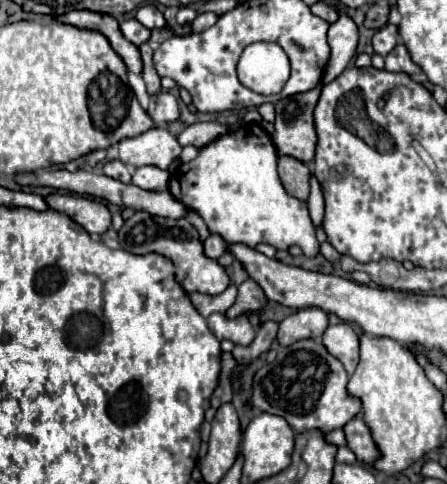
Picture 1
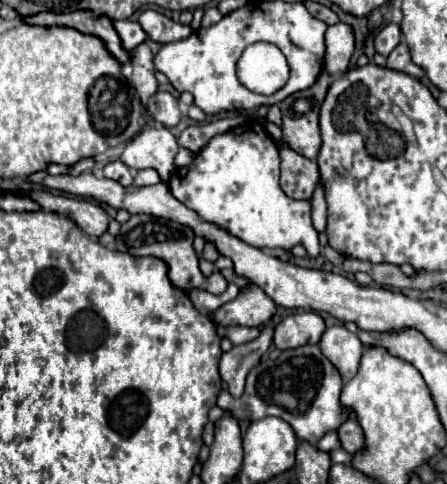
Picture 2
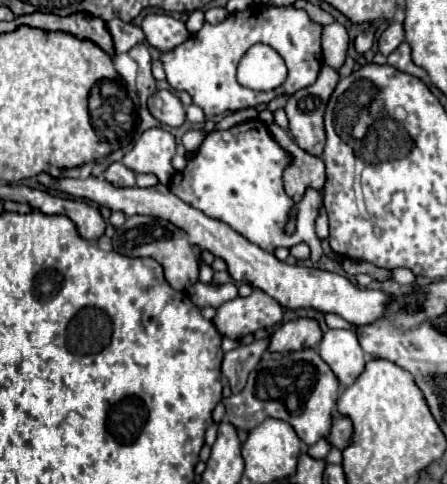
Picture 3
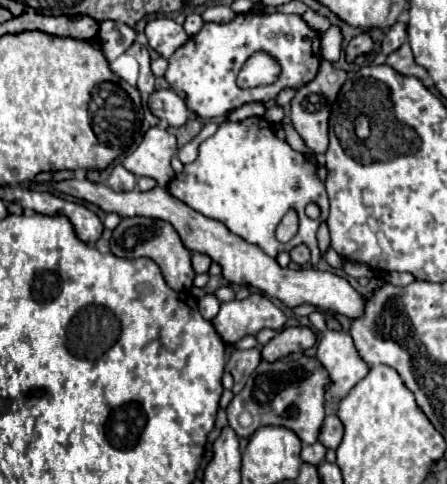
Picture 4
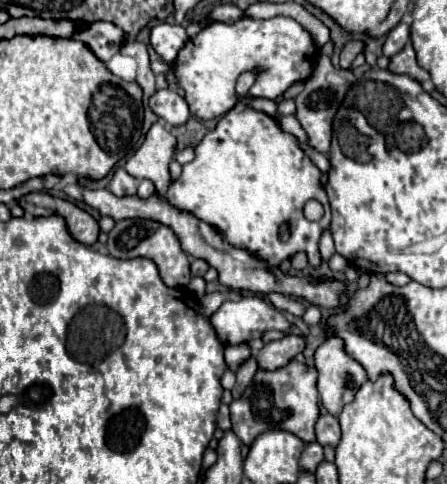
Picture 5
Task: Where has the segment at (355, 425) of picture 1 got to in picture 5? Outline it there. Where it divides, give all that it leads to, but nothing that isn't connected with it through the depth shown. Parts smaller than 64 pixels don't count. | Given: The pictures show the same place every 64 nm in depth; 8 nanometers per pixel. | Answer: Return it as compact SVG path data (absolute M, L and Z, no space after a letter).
M324 414L324 416L318 418L318 422L316 422L316 440L322 446L336 448L336 444L340 442L340 424L338 424L336 416Z

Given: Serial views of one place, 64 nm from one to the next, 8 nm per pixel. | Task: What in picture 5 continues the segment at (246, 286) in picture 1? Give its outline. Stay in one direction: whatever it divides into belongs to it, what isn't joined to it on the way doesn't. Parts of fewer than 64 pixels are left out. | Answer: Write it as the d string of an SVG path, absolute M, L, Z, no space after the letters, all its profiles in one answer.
M244 296L238 302L226 300L210 318L222 344L242 344L260 338L266 330L288 332L290 322L280 310L260 296Z

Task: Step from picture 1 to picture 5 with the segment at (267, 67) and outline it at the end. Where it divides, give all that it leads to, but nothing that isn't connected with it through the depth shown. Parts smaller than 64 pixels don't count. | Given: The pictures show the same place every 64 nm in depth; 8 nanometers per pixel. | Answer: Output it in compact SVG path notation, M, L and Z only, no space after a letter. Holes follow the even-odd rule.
M256 70L252 72L244 72L240 74L238 82L236 82L236 92L240 94L240 102L220 118L220 122L216 124L214 130L210 130L202 142L196 146L196 158L188 164L184 164L184 170L180 174L178 180L174 180L168 186L166 198L170 200L172 206L180 208L180 210L188 210L192 212L196 218L216 226L226 240L232 246L238 248L246 248L252 254L264 258L266 262L270 262L272 266L280 266L280 262L284 258L290 258L296 252L306 252L310 266L318 268L320 266L320 252L318 252L318 240L322 230L328 228L330 224L330 204L328 204L328 196L326 190L320 182L322 172L312 164L312 160L300 150L298 140L284 132L280 128L280 124L262 112L250 110L248 108L248 90L252 87L258 76ZM308 200L318 200L324 206L324 216L318 222L310 222L304 218L302 208ZM282 222L290 222L292 224L292 236L286 242L278 240L278 226Z

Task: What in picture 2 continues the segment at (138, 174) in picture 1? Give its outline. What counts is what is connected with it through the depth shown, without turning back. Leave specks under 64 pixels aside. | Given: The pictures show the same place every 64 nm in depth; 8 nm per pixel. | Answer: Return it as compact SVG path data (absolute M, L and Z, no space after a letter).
M146 168L146 170L138 170L136 178L134 178L134 184L136 186L154 186L160 182L160 176L156 170L152 168Z

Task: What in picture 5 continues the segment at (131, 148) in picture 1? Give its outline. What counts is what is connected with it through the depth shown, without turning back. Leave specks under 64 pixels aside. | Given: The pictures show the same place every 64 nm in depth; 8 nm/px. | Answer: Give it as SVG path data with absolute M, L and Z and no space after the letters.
M156 122L142 146L134 152L134 156L126 162L126 172L134 178L148 178L156 186L156 194L164 196L170 186L170 170L168 164L174 158L176 152L176 138L160 124Z

